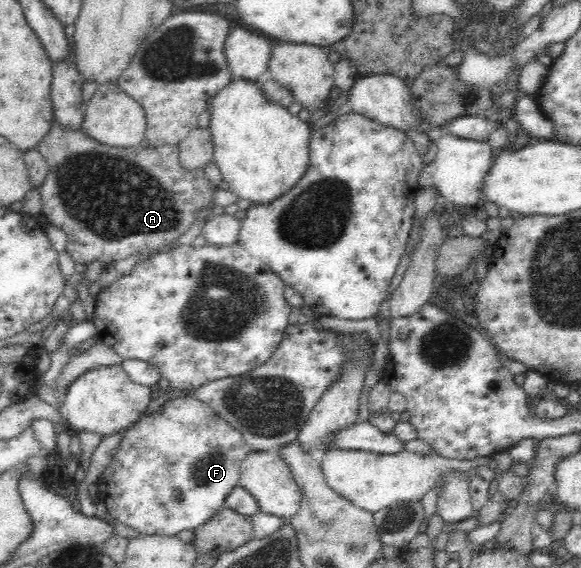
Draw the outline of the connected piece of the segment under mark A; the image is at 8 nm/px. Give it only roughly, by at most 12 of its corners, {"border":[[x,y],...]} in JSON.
{"border":[[53,119],[42,216],[77,264],[144,260],[212,203],[177,146]]}

